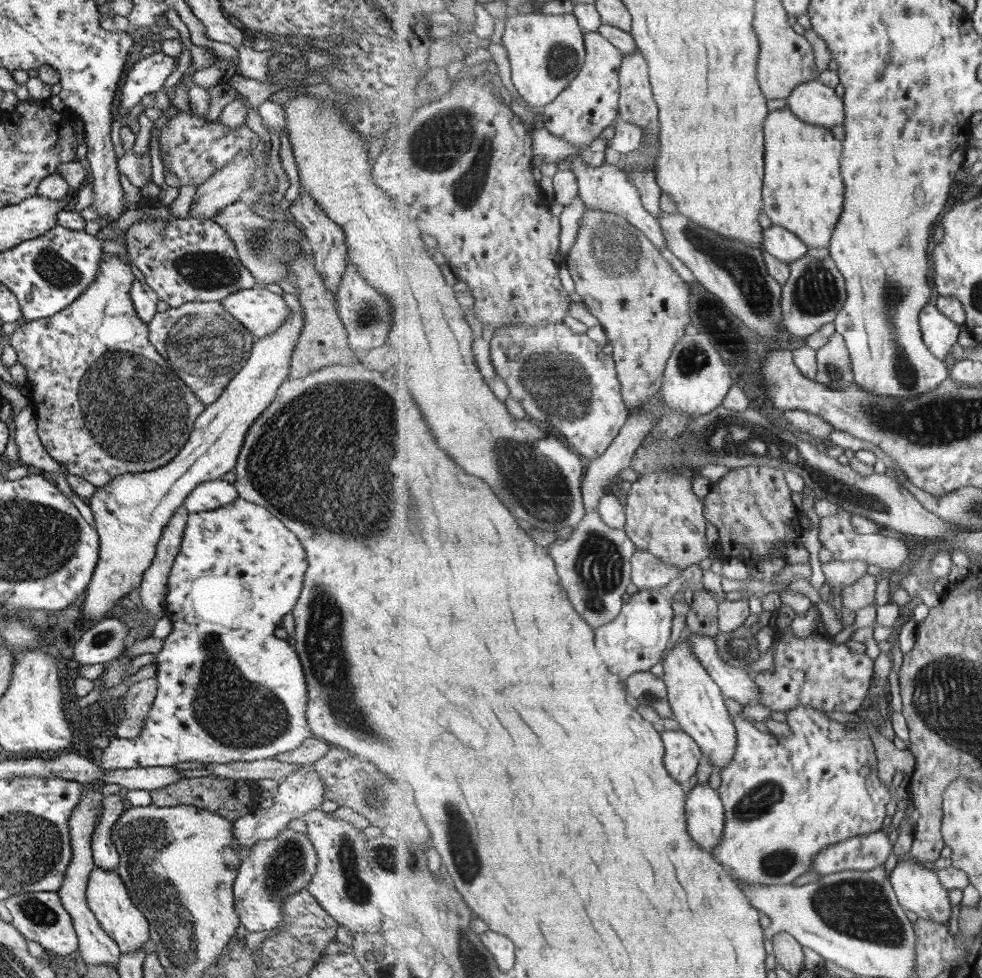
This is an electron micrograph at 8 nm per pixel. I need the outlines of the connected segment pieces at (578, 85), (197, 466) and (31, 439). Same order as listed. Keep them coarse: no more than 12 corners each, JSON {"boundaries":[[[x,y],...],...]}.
{"boundaries":[[[585,32],[580,73],[540,109],[578,148],[610,135],[624,54]],[[304,324],[255,339],[164,466],[86,500],[99,546],[95,625],[140,586],[174,510],[235,467],[288,375]],[[32,403],[13,415],[18,463],[67,474],[45,452]]]}

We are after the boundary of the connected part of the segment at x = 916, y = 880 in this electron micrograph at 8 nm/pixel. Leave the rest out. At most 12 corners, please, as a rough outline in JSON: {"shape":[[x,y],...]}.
{"shape":[[907,857],[890,881],[914,918],[947,924],[949,890],[939,875]]}

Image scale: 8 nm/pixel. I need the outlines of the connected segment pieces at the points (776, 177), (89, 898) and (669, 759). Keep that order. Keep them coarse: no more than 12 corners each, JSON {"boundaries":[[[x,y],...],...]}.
{"boundaries":[[[787,106],[764,122],[764,212],[829,249],[843,141]],[[90,870],[86,905],[101,930],[131,953],[149,923],[113,870]],[[683,730],[663,731],[664,763],[686,785],[705,754]]]}

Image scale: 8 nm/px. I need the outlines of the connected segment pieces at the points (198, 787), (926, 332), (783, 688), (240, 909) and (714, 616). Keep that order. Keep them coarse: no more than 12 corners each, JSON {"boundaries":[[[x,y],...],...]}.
{"boundaries":[[[181,777],[151,805],[190,805],[233,822],[258,809],[253,781]],[[931,300],[919,314],[921,336],[942,361],[958,343],[961,326]],[[832,635],[774,647],[759,705],[857,713],[876,661]],[[284,828],[246,848],[232,884],[247,933],[278,928],[316,852]],[[713,593],[693,594],[687,627],[701,636],[720,632],[720,604]]]}

